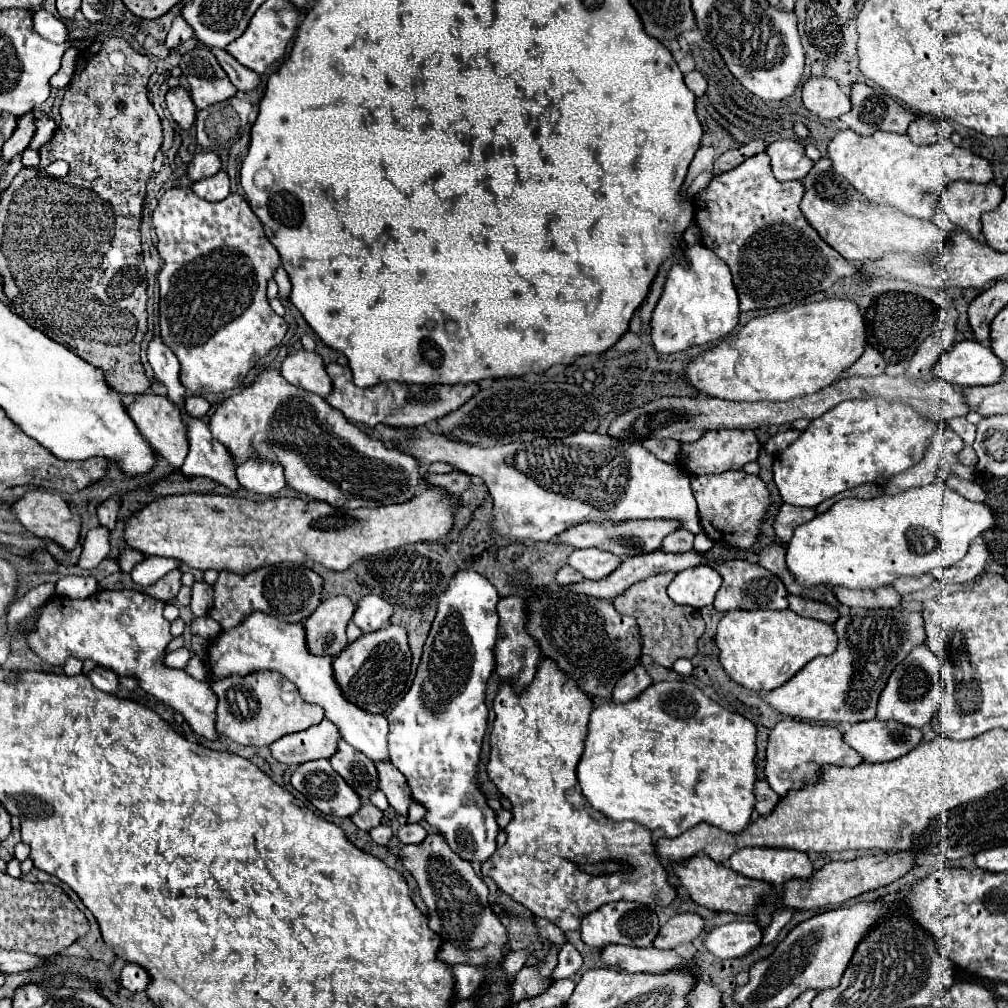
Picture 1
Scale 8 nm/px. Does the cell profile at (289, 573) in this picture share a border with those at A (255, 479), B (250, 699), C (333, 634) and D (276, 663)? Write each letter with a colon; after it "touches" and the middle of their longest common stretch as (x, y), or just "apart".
A: apart
B: apart
C: touches (312, 612)
D: touches (265, 614)

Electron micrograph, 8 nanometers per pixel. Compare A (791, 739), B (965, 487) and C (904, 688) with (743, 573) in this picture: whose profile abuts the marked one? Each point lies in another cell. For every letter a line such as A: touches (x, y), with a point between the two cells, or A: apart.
A: apart
B: apart
C: apart

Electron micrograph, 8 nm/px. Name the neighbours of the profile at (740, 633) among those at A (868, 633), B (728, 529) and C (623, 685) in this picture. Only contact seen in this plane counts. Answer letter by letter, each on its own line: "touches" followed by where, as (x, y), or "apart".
A: touches (809, 661)
B: apart
C: apart

